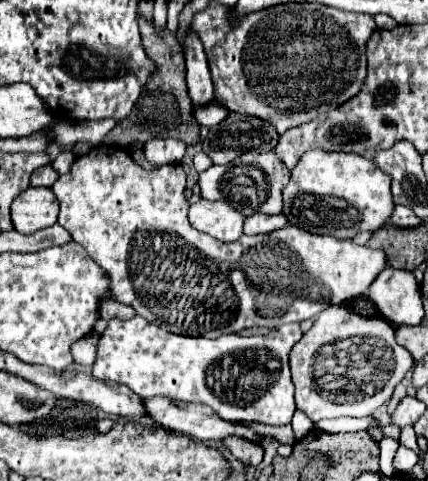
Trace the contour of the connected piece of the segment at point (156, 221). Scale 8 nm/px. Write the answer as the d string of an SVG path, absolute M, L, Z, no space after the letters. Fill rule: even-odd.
M108 144L96 146L88 154L76 158L72 170L60 176L52 186L60 202L58 224L64 226L72 234L72 240L82 244L90 258L110 274L114 298L132 306L136 314L150 320L150 324L158 324L172 334L218 338L222 334L262 326L264 304L276 304L276 308L284 312L282 320L286 322L316 318L316 314L332 304L364 296L372 280L388 266L382 250L358 246L352 240L310 234L296 226L258 236L244 234L236 242L220 242L190 226L190 204L182 194L184 188L186 172L180 164L164 164L146 170L138 166L124 148L110 148ZM320 290L330 290L330 296L322 296Z

